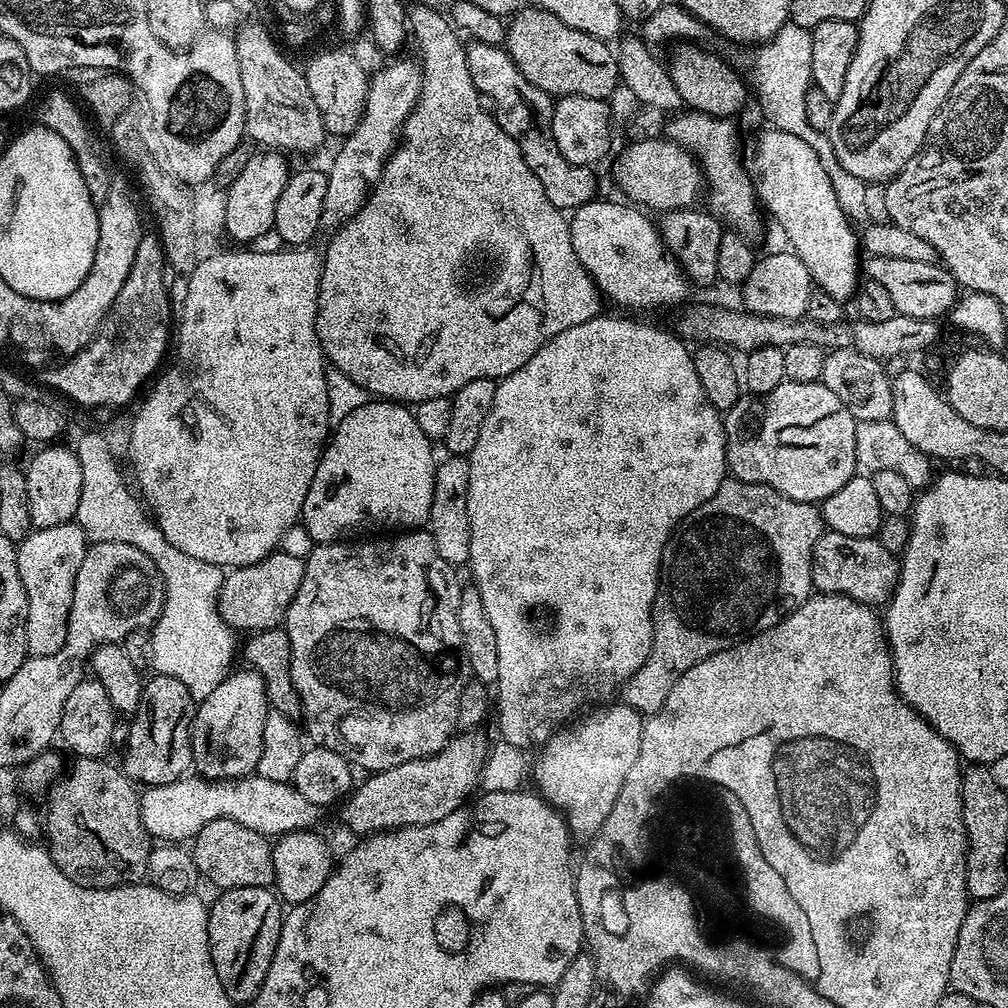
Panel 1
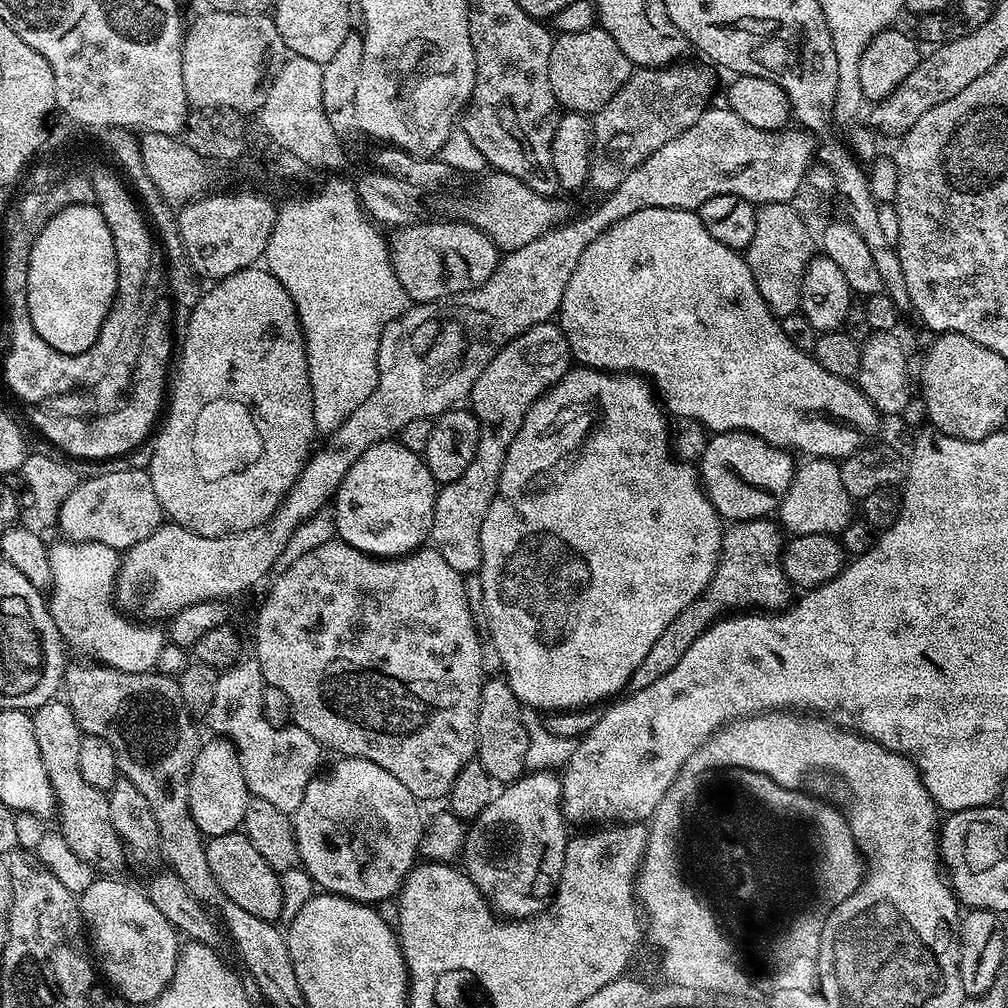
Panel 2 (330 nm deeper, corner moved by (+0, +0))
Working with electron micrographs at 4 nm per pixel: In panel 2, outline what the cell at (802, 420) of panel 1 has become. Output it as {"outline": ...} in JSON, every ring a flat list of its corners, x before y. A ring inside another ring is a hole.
{"outline":[[717,432,709,439,698,463,700,483,714,510,725,521,768,518,779,509,796,474,793,453,775,448,753,432]]}

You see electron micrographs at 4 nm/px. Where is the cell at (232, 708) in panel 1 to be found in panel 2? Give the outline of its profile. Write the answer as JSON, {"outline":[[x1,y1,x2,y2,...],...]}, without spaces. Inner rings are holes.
{"outline":[[212,738,209,744,207,741,196,755,188,779,188,809,198,830,205,838,237,831,244,823,249,799,250,793,236,747,223,738]]}

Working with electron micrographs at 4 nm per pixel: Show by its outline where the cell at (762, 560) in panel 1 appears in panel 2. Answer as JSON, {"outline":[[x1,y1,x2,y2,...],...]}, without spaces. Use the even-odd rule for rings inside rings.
{"outline":[[772,518,742,520,725,527,723,533,720,560,716,563,716,573,712,575,708,589,697,600,690,602,690,606,686,606,686,610,682,610,682,614,666,626,666,630,662,630,662,638,654,642,654,650,638,662,634,674,628,679,631,691,646,690,646,686,654,686,662,674,670,674,670,670,678,666,678,658,690,650,694,638,716,623,721,614,729,610,783,610,789,607,790,585,782,559,786,540,781,525]]}

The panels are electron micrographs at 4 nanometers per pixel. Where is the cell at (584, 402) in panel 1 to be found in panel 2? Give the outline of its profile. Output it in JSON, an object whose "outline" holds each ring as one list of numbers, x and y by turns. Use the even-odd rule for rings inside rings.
{"outline":[[572,366,549,392,534,401,518,434,514,434,514,442,510,442,496,496,490,502,490,510,486,510,486,522,482,522,482,562,478,579,480,592,484,595,484,608,488,611,488,632,504,663,503,675,521,705,528,707,529,704,537,708,532,709,537,713,568,712,571,708,584,708,587,704,596,704,604,699,607,701,623,693,638,662,642,662,642,658,654,650,654,642,662,638,662,630,666,630,666,626,670,626,670,622,674,622,674,618,678,618,678,614,682,614,690,602,697,600,708,589,708,583,716,573,716,563,720,560,720,547,724,541,722,518,708,501,697,469,674,455,667,419,669,417,653,385,645,377,609,374,598,372,595,368]]}

